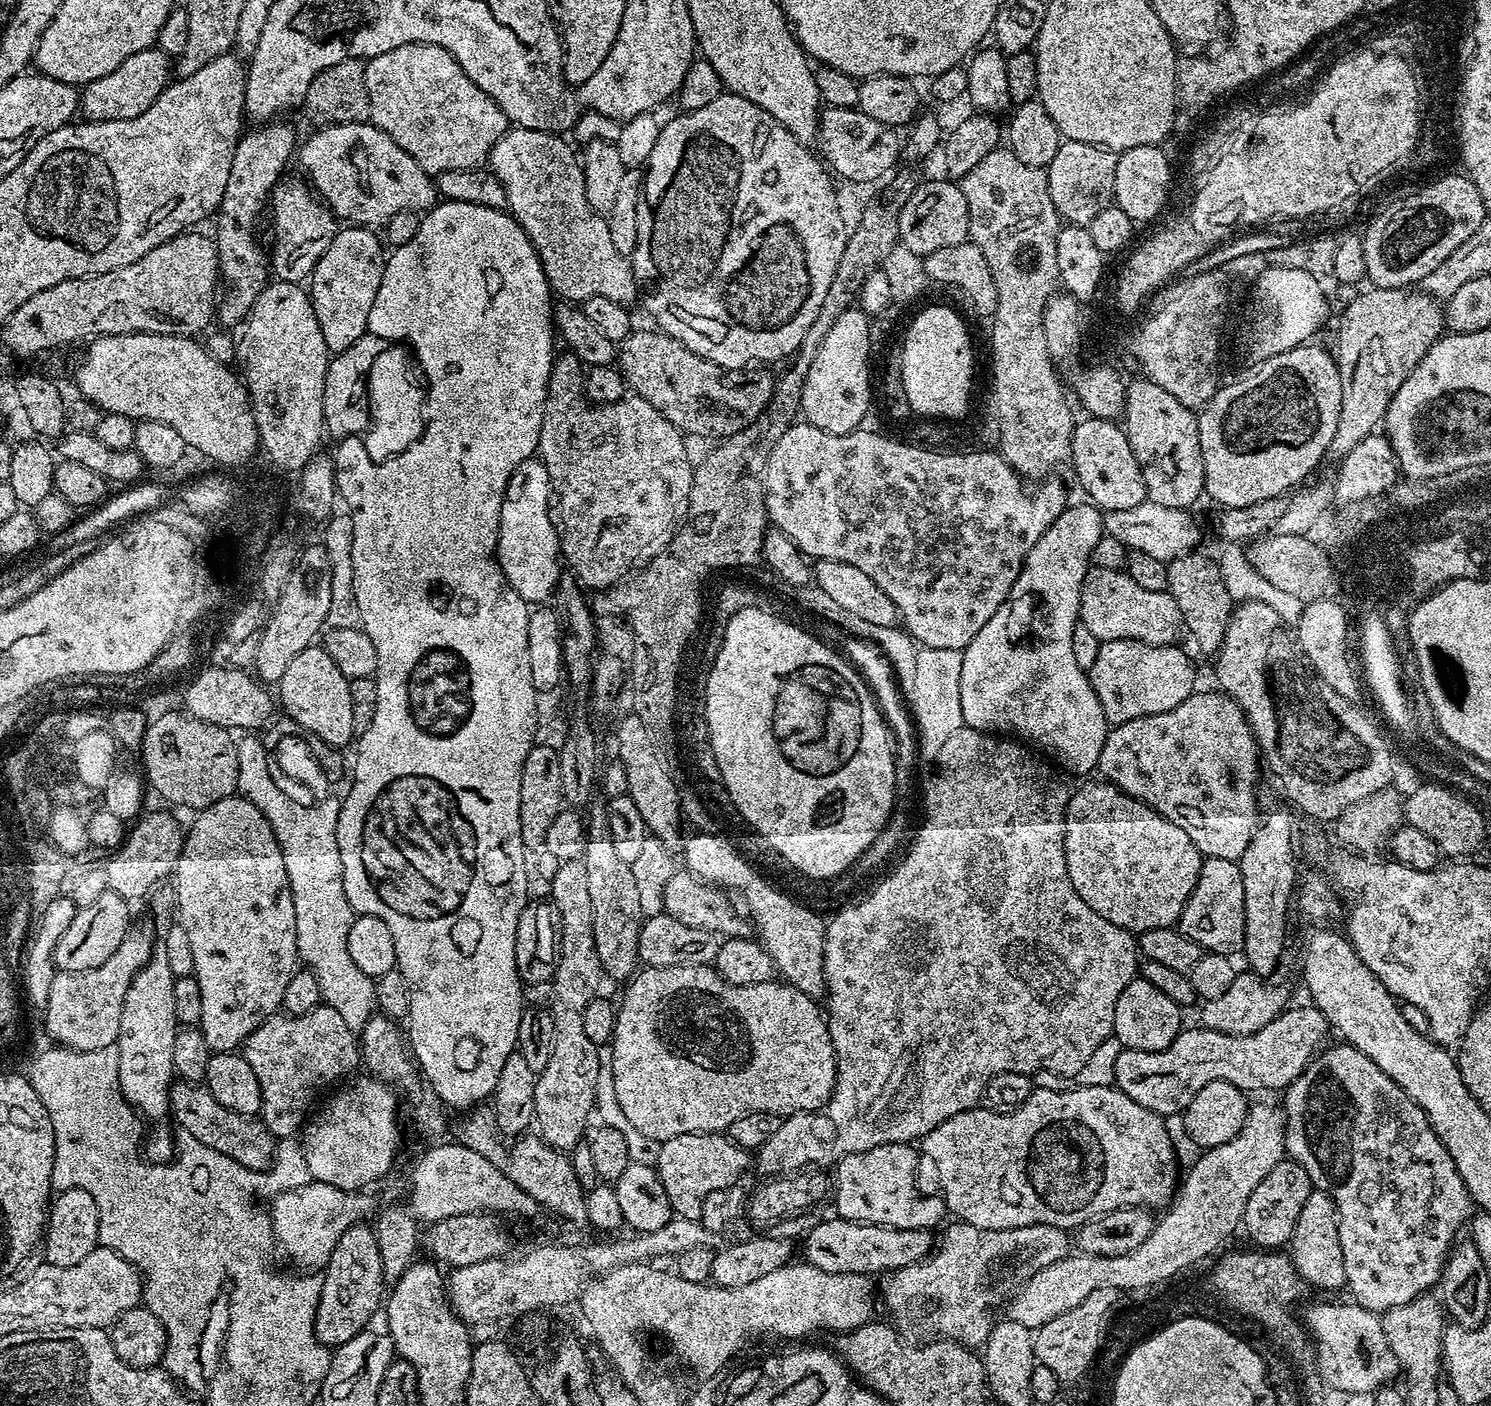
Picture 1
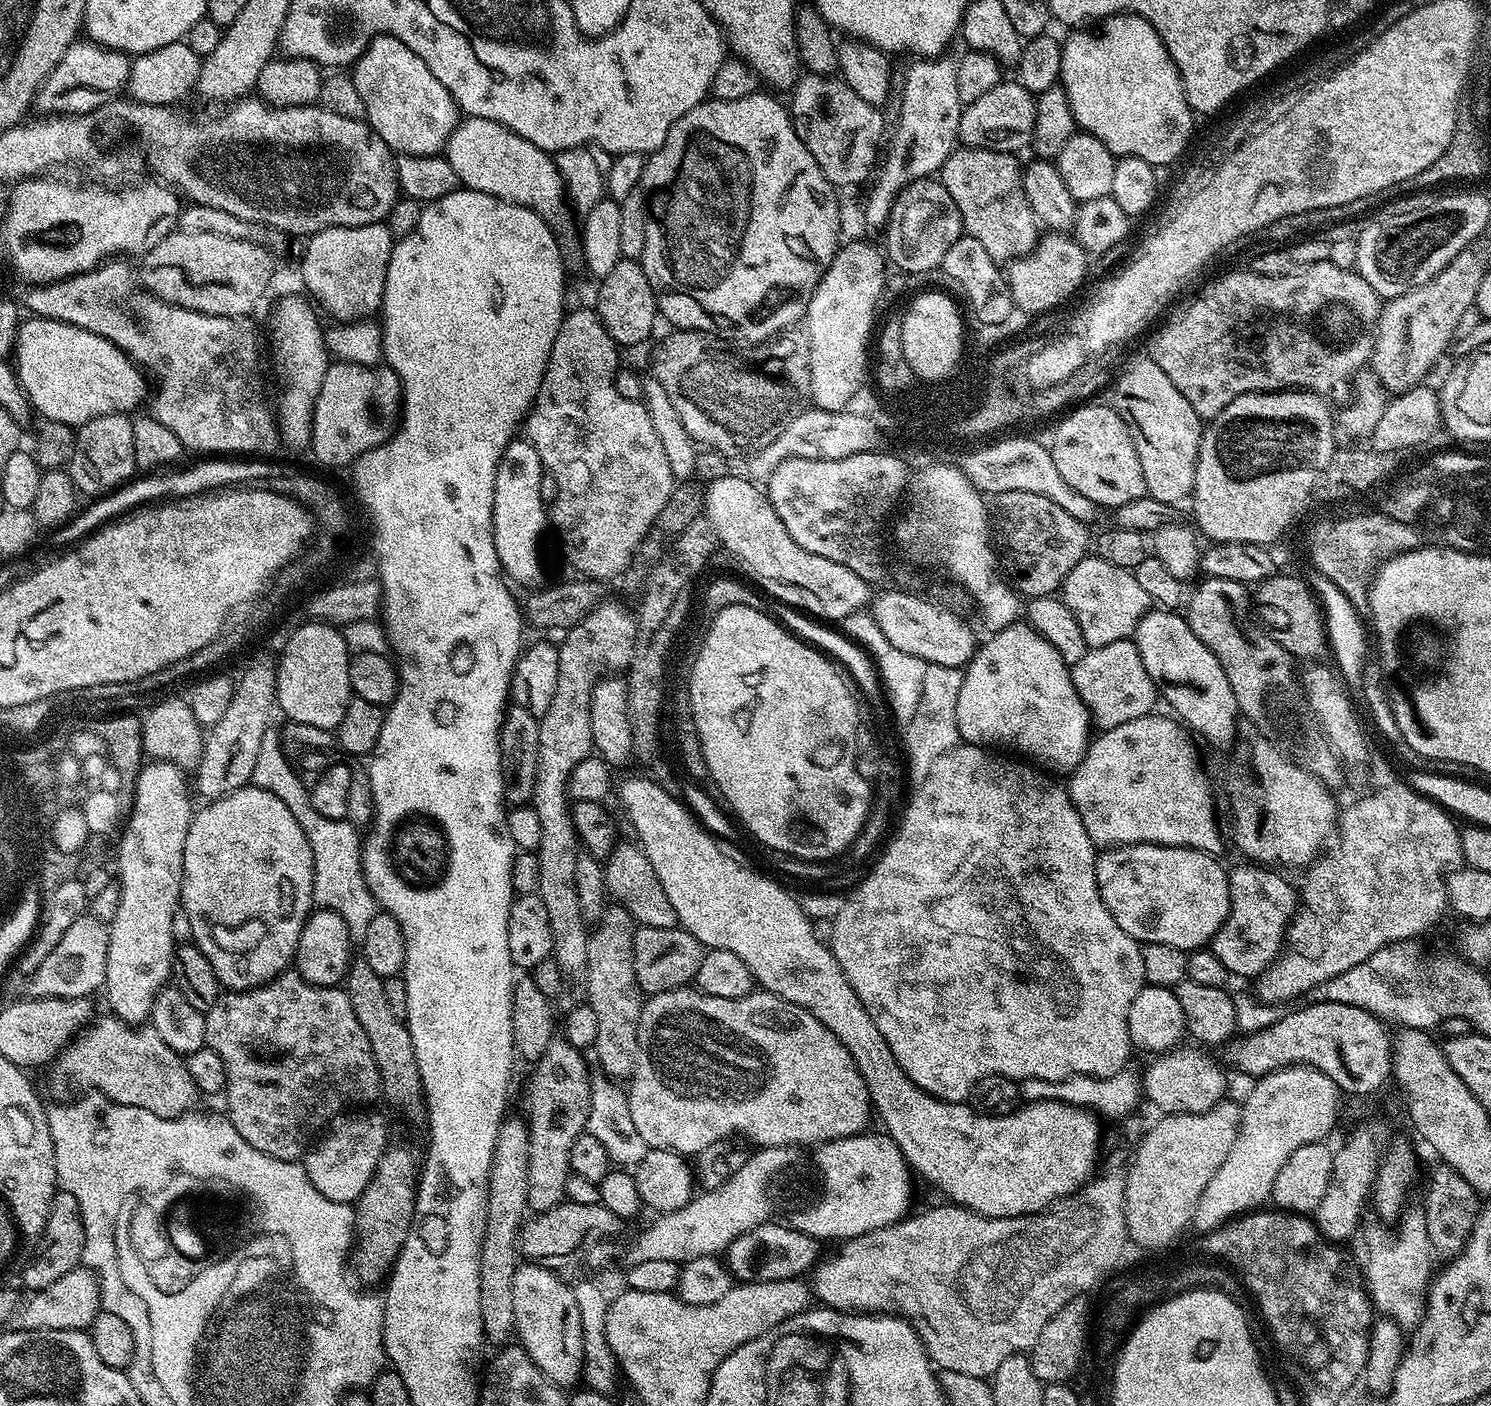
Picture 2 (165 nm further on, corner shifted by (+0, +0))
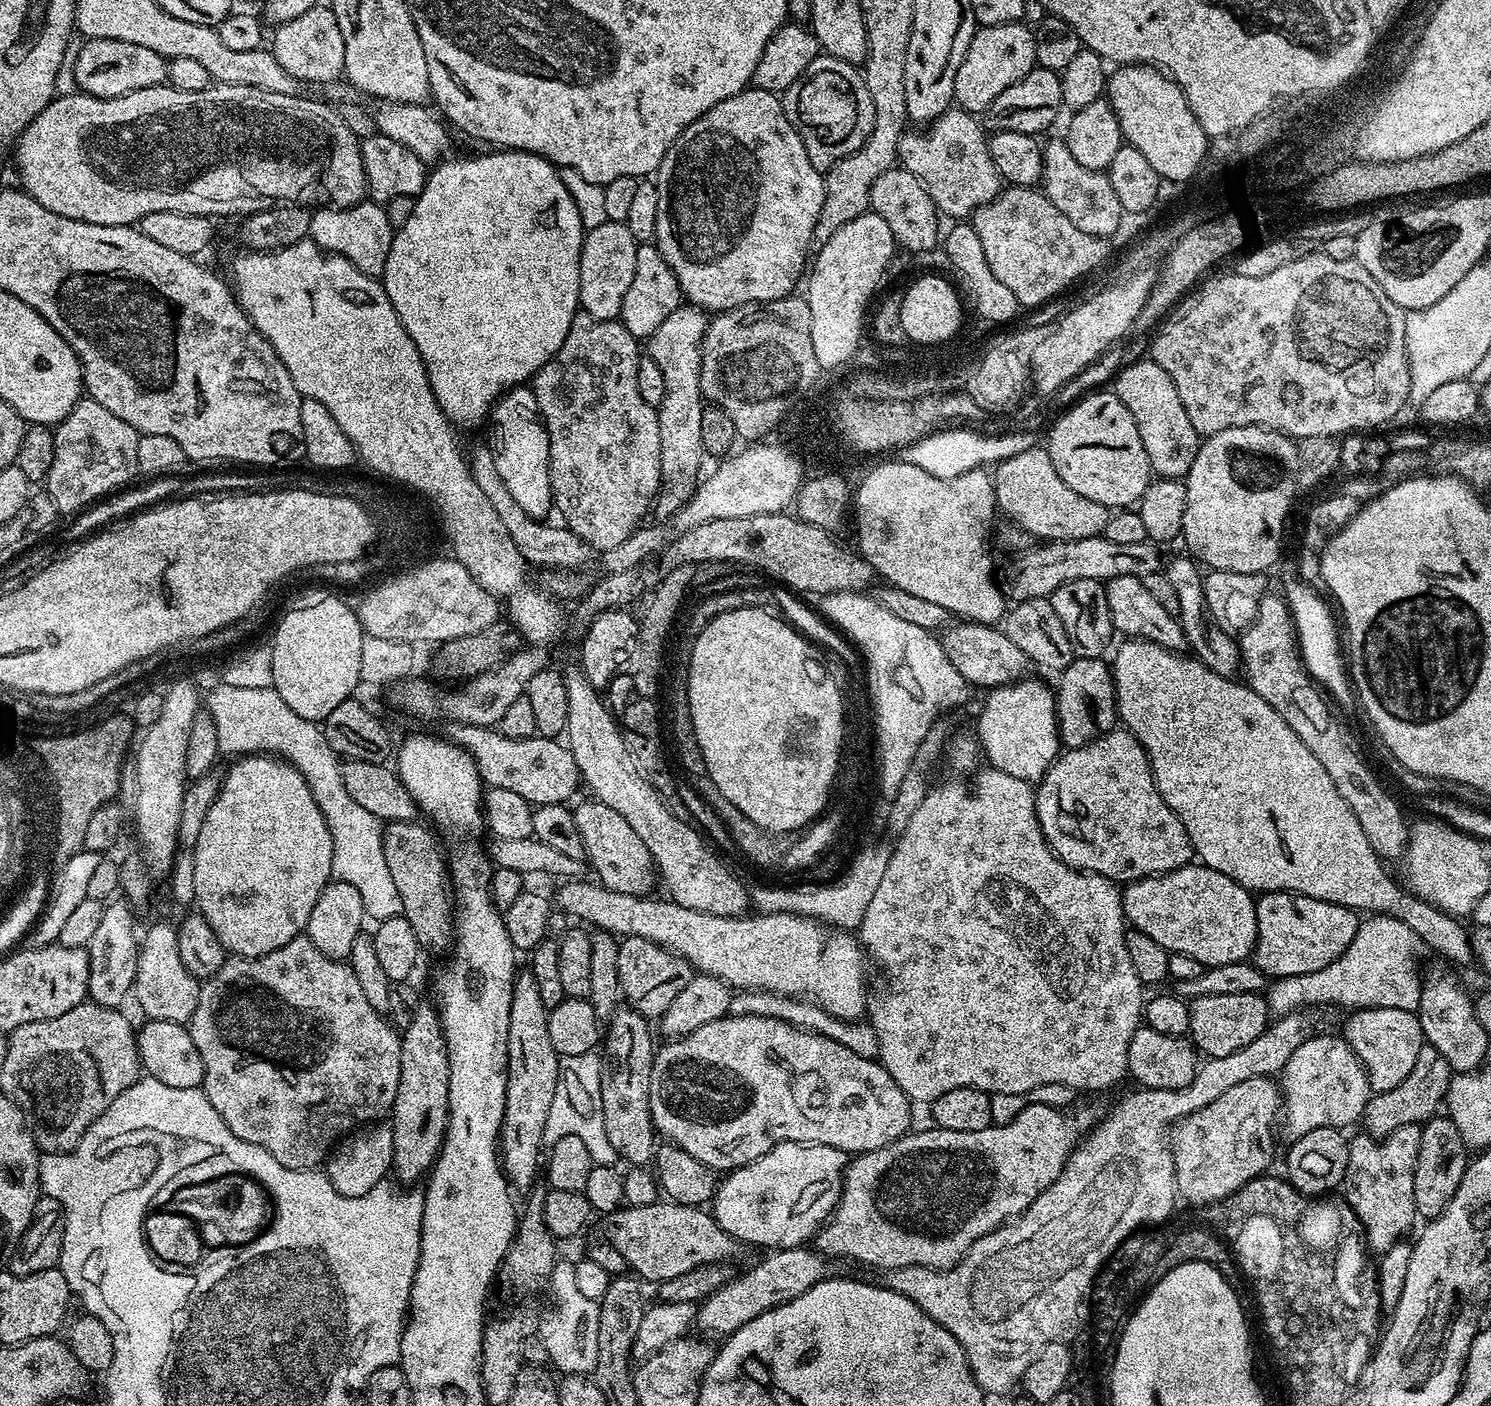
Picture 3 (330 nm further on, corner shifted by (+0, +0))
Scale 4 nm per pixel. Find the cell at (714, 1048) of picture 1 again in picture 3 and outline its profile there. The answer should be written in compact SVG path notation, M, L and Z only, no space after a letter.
M729 1014L714 1022L706 1022L706 1026L698 1026L689 1036L669 1039L655 1049L650 1070L650 1114L653 1129L670 1144L676 1144L690 1158L698 1158L706 1166L714 1170L731 1170L741 1168L758 1158L762 1158L775 1144L782 1142L798 1142L799 1144L825 1144L849 1154L873 1152L882 1146L894 1143L909 1135L912 1124L912 1108L908 1096L894 1082L894 1078L884 1069L879 1059L863 1056L828 1036L819 1036L816 1032L803 1032L776 1016L735 1016Z

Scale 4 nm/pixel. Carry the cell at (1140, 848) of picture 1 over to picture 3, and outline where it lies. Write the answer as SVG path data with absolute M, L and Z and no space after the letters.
M1193 862L1172 872L1162 872L1159 876L1133 880L1123 889L1122 903L1124 919L1135 931L1154 938L1154 942L1158 942L1158 946L1165 948L1169 954L1177 952L1198 958L1205 969L1226 966L1227 963L1242 963L1253 955L1258 930L1253 893L1234 882L1234 878L1226 878L1226 874L1218 874L1218 870L1210 870L1205 864Z

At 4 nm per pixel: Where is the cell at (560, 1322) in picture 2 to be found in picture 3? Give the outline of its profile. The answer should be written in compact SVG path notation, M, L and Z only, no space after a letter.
M531 971L517 973L512 986L510 1021L507 1030L506 1106L500 1127L501 1167L515 1195L526 1196L533 1189L538 1172L540 1144L545 1141L545 1126L554 1094L560 1089L559 1056L551 1045L548 1009L538 994Z

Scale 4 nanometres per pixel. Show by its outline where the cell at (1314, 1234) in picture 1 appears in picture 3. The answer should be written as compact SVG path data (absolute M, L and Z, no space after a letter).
M1425 1042L1422 1050L1418 1050L1414 1070L1406 1074L1404 1081L1398 1082L1394 1090L1378 1092L1368 1097L1368 1105L1362 1117L1363 1131L1379 1138L1389 1136L1394 1130L1398 1130L1398 1126L1423 1125L1441 1111L1453 1075L1446 1058L1442 1058L1442 1054L1438 1054L1432 1044Z

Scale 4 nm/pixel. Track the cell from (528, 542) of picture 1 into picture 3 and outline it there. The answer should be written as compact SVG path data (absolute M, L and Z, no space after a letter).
M531 387L509 388L492 406L490 425L492 441L490 447L494 453L494 466L498 466L498 475L506 482L506 490L522 510L533 518L544 518L553 511L552 487L548 473L548 451L550 438L546 426L536 410L536 395Z

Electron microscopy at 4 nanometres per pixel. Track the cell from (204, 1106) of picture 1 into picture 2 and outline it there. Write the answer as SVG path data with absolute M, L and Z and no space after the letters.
M105 1014L101 1020L100 1017L93 1019L80 1035L75 1036L60 1050L55 1059L47 1065L46 1071L48 1071L48 1092L56 1102L67 1101L73 1095L71 1094L73 1084L76 1088L84 1088L80 1090L99 1090L99 1093L108 1097L113 1104L129 1104L135 1108L145 1108L162 1118L171 1120L197 1107L198 1089L194 1078L190 1078L185 1057L170 1050L170 1046L162 1042L158 1030L154 1030L151 1026L130 1025L119 1016L111 1014Z

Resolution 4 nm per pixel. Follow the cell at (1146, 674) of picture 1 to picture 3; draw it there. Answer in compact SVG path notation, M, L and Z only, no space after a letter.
M1073 659L1069 668L1059 673L1058 680L1060 689L1057 687L1054 692L1056 723L1060 726L1060 743L1065 749L1086 746L1117 727L1116 687L1111 667L1103 659Z

